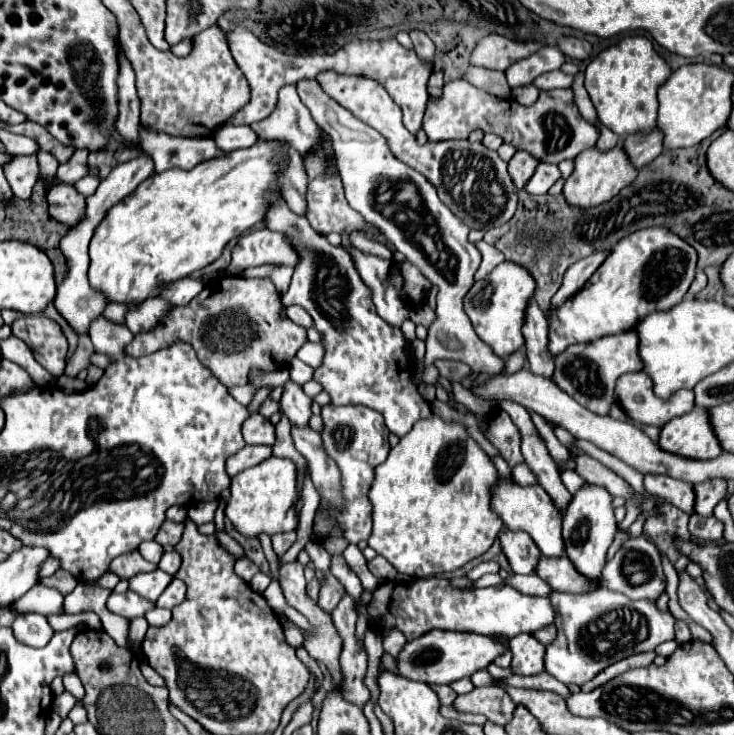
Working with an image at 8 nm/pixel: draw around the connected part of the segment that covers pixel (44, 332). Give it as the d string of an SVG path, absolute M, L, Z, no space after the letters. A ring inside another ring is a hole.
M25 315L13 321L13 335L27 343L33 357L53 377L61 377L67 359L67 339L61 327L45 315Z

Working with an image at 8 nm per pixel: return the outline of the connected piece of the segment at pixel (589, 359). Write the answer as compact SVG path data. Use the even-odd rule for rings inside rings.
M631 329L629 333L609 335L601 337L597 341L589 341L585 345L569 345L565 353L559 353L555 359L555 371L553 371L553 383L559 385L565 393L569 393L579 405L585 409L597 413L597 415L609 415L611 405L615 403L615 383L623 373L641 371L643 361L639 357L639 337L637 331Z

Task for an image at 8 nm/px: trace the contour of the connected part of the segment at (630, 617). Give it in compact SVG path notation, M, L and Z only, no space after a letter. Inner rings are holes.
M603 587L591 593L549 593L557 609L557 637L545 645L545 671L565 685L583 685L605 667L629 655L653 651L659 643L673 639L675 617L655 607L655 601L631 601Z

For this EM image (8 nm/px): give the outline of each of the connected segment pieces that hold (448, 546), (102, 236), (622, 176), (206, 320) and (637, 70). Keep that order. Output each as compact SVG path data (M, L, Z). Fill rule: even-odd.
M437 415L417 421L409 435L391 449L385 463L375 469L375 481L369 489L369 501L373 505L373 531L369 547L383 555L397 573L409 577L431 577L447 571L455 571L471 559L483 555L499 531L503 521L491 509L491 485L499 479L491 459L469 437L463 425L445 423Z
M259 139L251 149L239 149L221 159L199 163L191 171L169 169L163 173L153 173L133 191L133 195L127 195L117 207L111 207L107 217L95 229L89 245L89 285L103 293L109 303L125 303L127 307L135 309L141 305L141 301L159 297L161 285L189 277L191 273L213 263L233 237L239 237L243 231L263 221L273 199L269 189L273 187L277 193L281 191L275 181L279 167L271 163L271 157L277 153L277 145L277 141Z
M617 145L615 149L611 149L607 153L601 153L593 147L593 149L583 151L575 159L575 171L565 181L563 195L565 195L565 201L569 205L579 207L579 209L589 209L589 207L597 207L601 203L609 201L611 197L615 197L625 185L631 185L635 181L635 177L637 177L637 169L629 163L621 145Z
M221 277L219 289L213 285L207 285L187 307L175 307L155 331L135 335L133 341L127 345L127 353L131 357L143 357L143 355L151 355L155 351L161 351L177 341L185 341L195 349L199 361L205 367L209 367L213 371L213 375L223 385L227 385L227 387L247 385L249 369L257 367L263 371L275 371L275 369L287 365L287 361L291 357L295 357L295 353L307 341L307 337L305 337L307 331L289 319L281 319L279 309L281 309L281 295L277 293L271 279L267 279L267 277L265 279Z
M633 35L621 39L617 45L611 45L609 49L601 51L585 69L585 89L597 109L599 121L609 127L615 135L631 135L631 133L651 133L655 129L657 119L657 89L667 81L671 75L669 65L659 57L651 45L651 41L643 35Z

